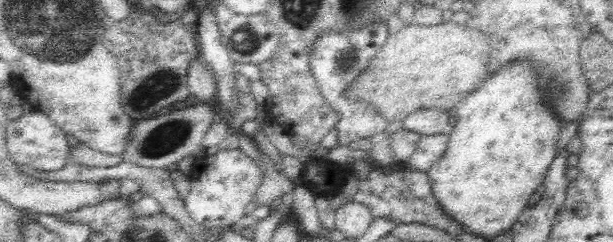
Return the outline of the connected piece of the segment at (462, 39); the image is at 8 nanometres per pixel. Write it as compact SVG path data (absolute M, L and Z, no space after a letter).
M453 22L437 26L407 26L399 34L387 38L385 46L365 70L347 88L353 102L369 102L387 122L403 120L415 112L431 108L443 96L471 92L489 76L489 38L475 30Z

